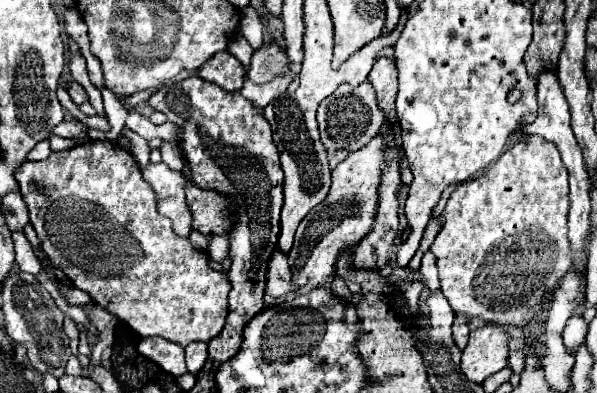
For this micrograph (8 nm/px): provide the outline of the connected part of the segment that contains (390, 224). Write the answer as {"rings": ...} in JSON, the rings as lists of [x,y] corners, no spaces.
{"rings":[[[388,134],[388,146],[390,146],[390,150],[388,150],[390,164],[384,166],[384,174],[382,174],[376,222],[374,222],[370,234],[364,240],[360,240],[360,244],[356,244],[356,248],[354,248],[352,264],[356,264],[356,268],[382,268],[384,262],[388,260],[390,248],[392,248],[392,244],[398,236],[398,200],[396,200],[396,192],[398,192],[398,184],[400,184],[400,172],[398,172],[398,150],[396,150],[392,134]]]}

